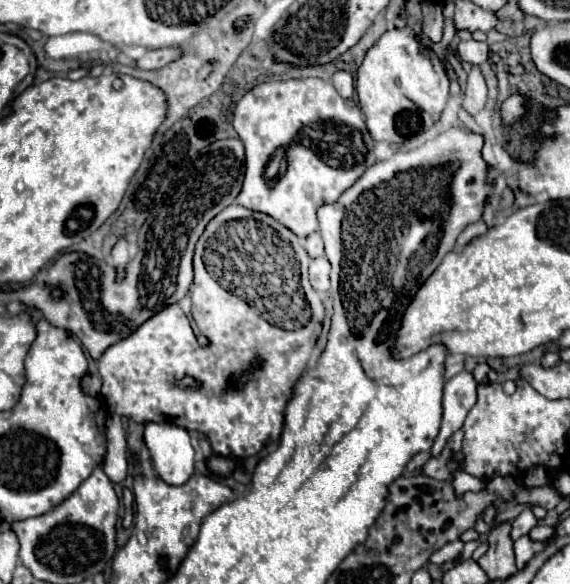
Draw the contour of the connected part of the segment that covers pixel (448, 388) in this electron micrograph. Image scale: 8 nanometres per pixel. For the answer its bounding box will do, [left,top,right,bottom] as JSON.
[430,372,476,456]

